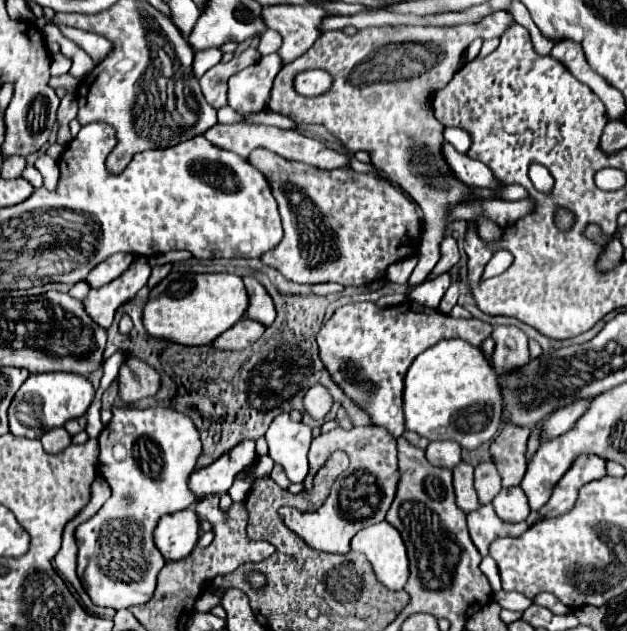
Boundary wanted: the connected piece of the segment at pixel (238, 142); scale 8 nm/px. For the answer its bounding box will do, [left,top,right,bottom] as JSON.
[206,124,350,170]

